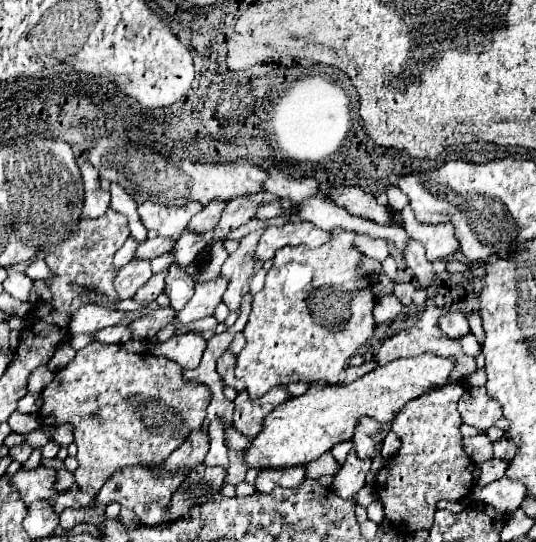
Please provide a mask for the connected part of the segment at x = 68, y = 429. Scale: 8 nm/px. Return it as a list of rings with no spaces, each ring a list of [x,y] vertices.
[[[60,425],[56,429],[56,433],[54,433],[54,441],[60,447],[68,447],[74,441],[74,429],[72,429],[72,425]]]

